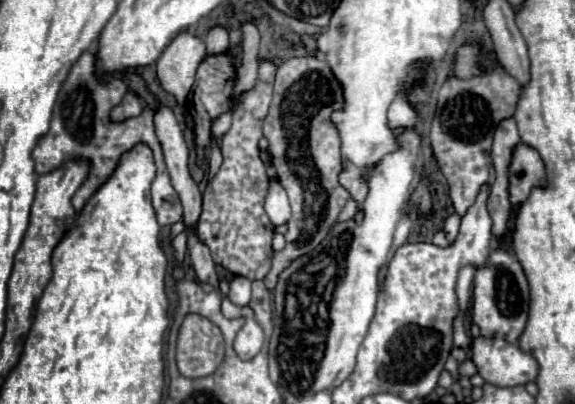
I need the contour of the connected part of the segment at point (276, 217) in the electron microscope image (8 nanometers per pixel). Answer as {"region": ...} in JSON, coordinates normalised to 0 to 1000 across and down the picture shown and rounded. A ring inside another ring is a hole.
{"region":[[[470,448],[470,473],[463,488],[463,532],[470,537],[477,562],[501,552],[504,542],[504,502],[494,463],[483,448]]]}

